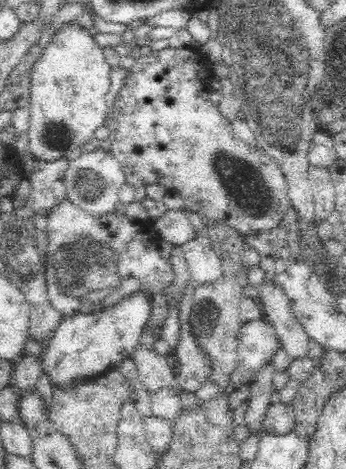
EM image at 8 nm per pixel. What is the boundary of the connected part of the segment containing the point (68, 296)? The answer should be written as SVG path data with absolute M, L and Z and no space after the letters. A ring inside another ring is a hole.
M67 199L62 200L47 215L48 247L44 251L42 266L45 270L48 300L54 310L62 316L71 317L75 314L90 314L96 311L113 309L121 300L134 293L144 293L150 301L150 316L147 320L148 330L158 334L162 339L162 322L169 312L168 299L162 293L162 288L168 286L174 278L175 270L171 262L160 257L158 244L159 233L149 223L131 222L122 215L108 213L93 215L80 210Z

